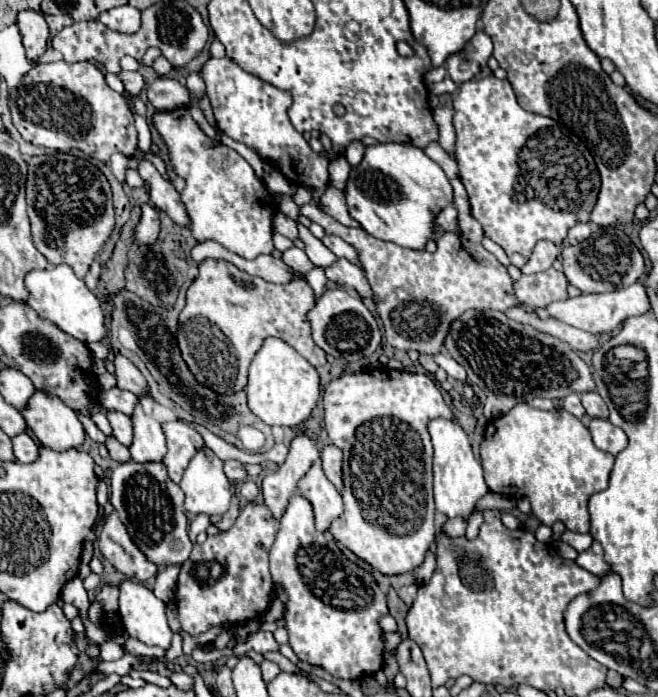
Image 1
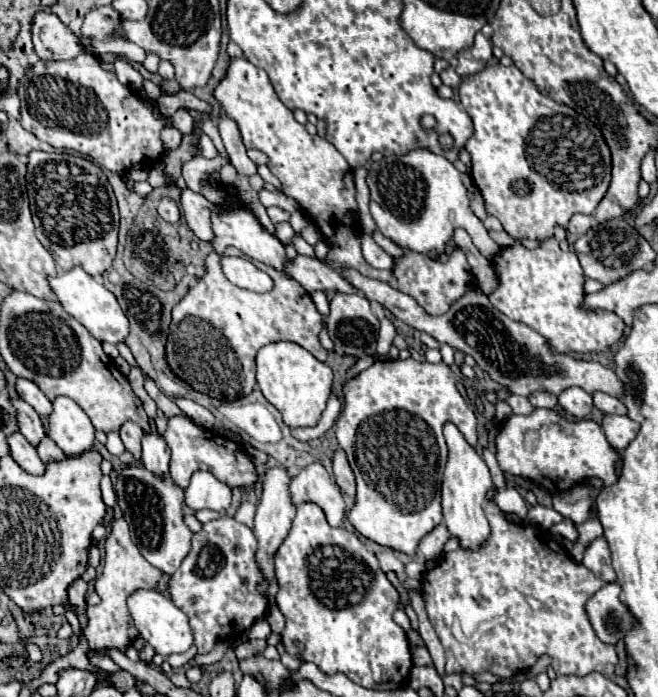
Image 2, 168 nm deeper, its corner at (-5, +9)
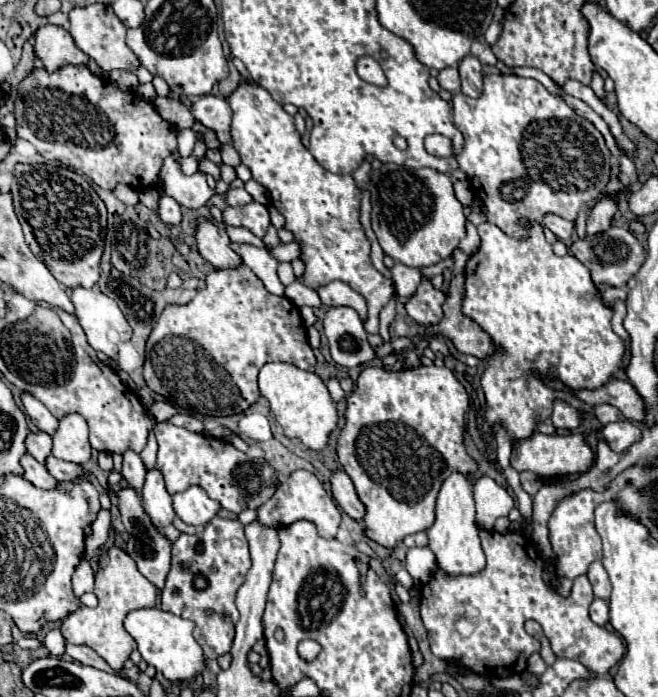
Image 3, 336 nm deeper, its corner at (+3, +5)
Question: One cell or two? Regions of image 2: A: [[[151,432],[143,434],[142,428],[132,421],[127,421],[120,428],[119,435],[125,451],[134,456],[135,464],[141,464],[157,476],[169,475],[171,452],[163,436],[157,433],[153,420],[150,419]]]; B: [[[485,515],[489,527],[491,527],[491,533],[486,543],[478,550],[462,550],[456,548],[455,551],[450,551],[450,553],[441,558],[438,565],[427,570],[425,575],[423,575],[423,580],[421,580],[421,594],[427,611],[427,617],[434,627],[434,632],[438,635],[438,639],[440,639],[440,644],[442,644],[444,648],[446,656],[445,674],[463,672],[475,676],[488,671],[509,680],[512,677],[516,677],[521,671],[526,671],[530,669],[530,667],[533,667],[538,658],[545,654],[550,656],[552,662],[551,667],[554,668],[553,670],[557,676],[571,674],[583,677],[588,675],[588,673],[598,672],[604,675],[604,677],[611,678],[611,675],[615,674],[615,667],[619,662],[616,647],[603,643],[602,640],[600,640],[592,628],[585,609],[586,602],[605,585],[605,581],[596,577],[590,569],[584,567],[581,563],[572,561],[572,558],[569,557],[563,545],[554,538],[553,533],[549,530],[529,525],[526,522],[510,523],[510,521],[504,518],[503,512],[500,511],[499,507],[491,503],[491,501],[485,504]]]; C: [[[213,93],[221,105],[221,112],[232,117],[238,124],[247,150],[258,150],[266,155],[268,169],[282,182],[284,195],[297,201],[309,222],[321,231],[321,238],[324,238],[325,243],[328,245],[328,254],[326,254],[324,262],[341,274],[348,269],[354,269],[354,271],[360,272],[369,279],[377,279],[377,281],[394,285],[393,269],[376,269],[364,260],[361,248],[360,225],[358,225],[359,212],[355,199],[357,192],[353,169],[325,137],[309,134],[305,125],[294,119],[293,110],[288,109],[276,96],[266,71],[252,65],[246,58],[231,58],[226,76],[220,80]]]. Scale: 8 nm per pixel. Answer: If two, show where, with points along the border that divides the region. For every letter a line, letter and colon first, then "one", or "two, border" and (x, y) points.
A: two, border (143, 434), (140, 442), (141, 463)
B: one
C: one

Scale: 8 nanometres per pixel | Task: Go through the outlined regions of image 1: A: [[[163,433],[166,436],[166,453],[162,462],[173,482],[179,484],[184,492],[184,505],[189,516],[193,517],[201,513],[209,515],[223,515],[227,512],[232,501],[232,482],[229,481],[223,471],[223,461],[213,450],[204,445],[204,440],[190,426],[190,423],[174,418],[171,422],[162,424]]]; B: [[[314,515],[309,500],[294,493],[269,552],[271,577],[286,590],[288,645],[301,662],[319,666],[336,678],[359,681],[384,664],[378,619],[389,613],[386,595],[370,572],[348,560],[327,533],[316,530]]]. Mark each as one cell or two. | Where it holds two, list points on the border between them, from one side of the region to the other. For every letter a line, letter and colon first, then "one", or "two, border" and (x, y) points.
A: two, border (204, 445), (190, 458), (182, 471), (179, 484)
B: one

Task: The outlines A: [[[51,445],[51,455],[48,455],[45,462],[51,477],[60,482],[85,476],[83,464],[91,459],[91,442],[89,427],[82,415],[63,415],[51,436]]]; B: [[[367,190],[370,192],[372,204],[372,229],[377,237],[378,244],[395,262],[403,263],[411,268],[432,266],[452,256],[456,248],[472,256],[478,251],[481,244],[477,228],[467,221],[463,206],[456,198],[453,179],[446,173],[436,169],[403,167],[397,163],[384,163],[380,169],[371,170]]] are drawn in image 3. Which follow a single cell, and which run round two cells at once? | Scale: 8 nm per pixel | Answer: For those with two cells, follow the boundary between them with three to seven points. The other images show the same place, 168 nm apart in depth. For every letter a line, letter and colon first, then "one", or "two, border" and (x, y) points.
A: two, border (51, 455), (53, 454), (63, 460), (82, 465)
B: two, border (467, 221), (465, 224), (466, 233), (457, 244), (458, 247)

